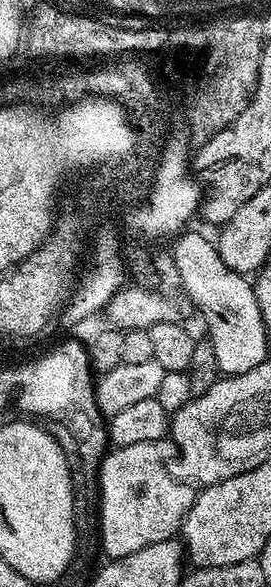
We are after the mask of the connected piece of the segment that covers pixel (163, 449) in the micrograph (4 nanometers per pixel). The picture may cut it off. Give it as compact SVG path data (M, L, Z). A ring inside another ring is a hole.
M168 442L127 445L110 450L101 462L101 547L110 560L122 559L147 545L155 545L164 539L174 538L181 530L185 515L193 508L195 491L188 482L175 477L172 470L165 468L165 458L171 455Z

